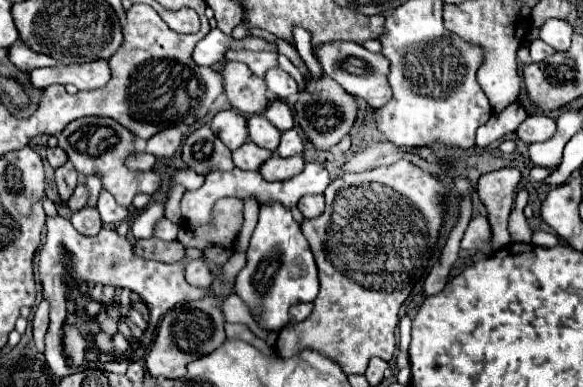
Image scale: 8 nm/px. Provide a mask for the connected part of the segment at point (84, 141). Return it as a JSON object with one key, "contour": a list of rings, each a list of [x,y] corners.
{"contour":[[[88,116],[88,118],[78,118],[70,122],[60,134],[58,134],[58,146],[66,150],[68,160],[74,164],[74,168],[84,174],[100,174],[102,176],[102,186],[116,198],[120,206],[130,206],[130,200],[136,194],[152,194],[160,186],[160,176],[154,172],[142,172],[142,174],[132,174],[124,166],[124,158],[134,152],[132,146],[134,136],[116,120],[112,118],[100,118],[100,116]]]}

